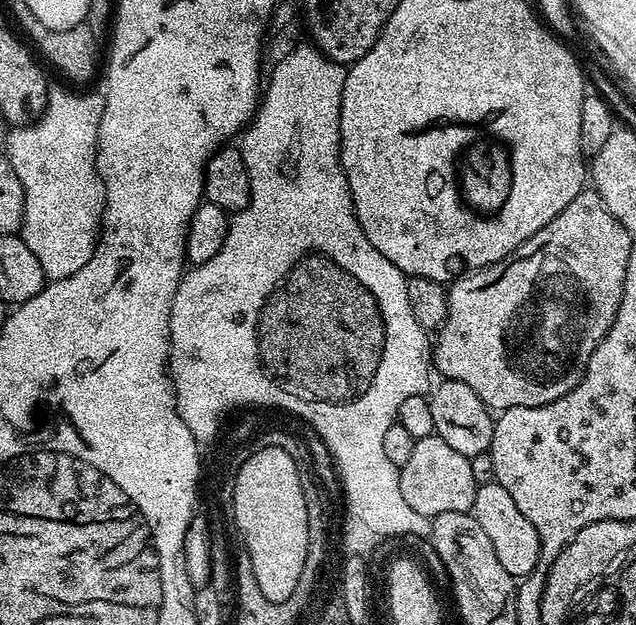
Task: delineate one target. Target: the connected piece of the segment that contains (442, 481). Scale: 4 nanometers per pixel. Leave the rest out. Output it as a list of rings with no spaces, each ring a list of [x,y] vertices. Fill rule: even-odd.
[[[434,433],[430,437],[417,439],[410,461],[400,468],[403,499],[409,503],[410,509],[429,517],[442,513],[471,512],[477,486],[471,458],[446,445],[446,441]]]

